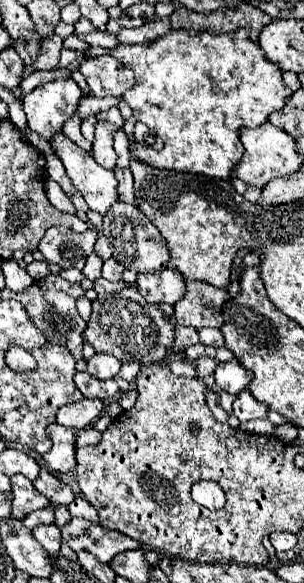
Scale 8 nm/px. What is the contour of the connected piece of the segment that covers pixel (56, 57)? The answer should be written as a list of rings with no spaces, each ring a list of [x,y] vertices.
[[[50,35],[42,39],[40,53],[36,55],[36,61],[32,61],[34,69],[56,69],[60,63],[60,49],[62,49],[62,39],[58,35]]]

